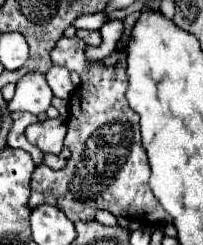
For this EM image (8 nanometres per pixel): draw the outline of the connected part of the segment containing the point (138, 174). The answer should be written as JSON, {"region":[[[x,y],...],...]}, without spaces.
{"region":[[[62,37],[52,49],[52,63],[76,71],[82,77],[80,87],[70,99],[68,133],[64,145],[72,151],[68,165],[60,171],[38,165],[32,175],[30,207],[42,203],[58,205],[72,223],[94,221],[98,211],[110,211],[114,217],[130,217],[146,225],[172,223],[148,187],[150,163],[142,147],[138,115],[128,107],[126,89],[126,51],[112,51],[104,61],[88,65],[84,57],[84,41],[80,37]]]}

